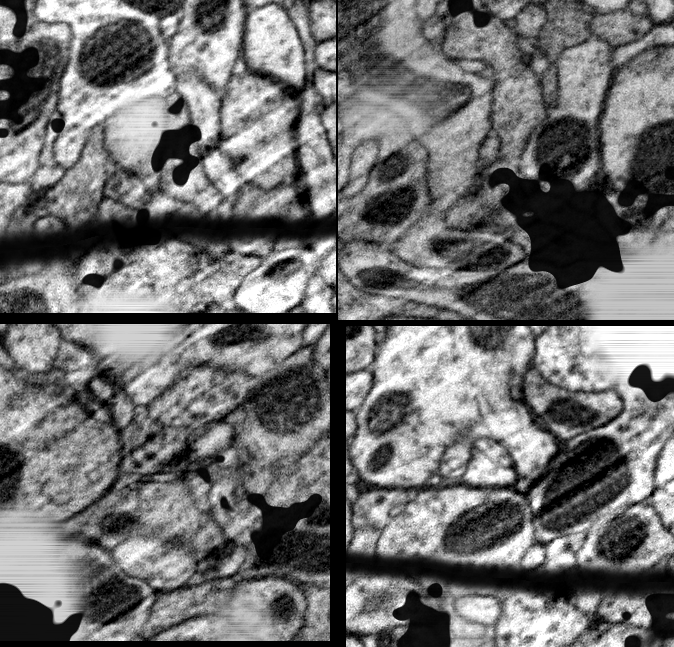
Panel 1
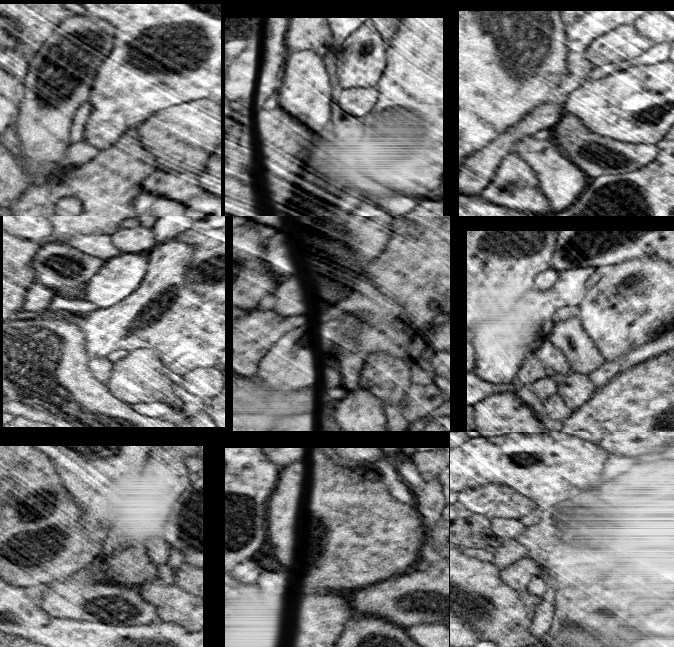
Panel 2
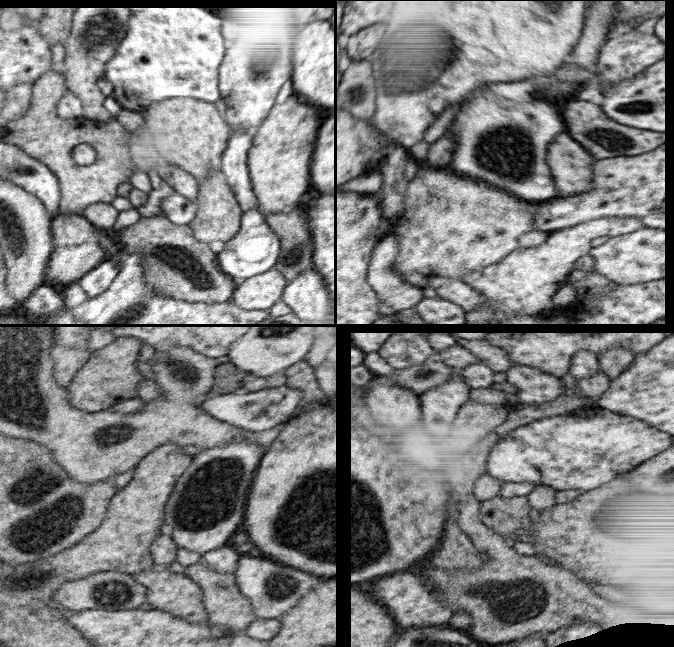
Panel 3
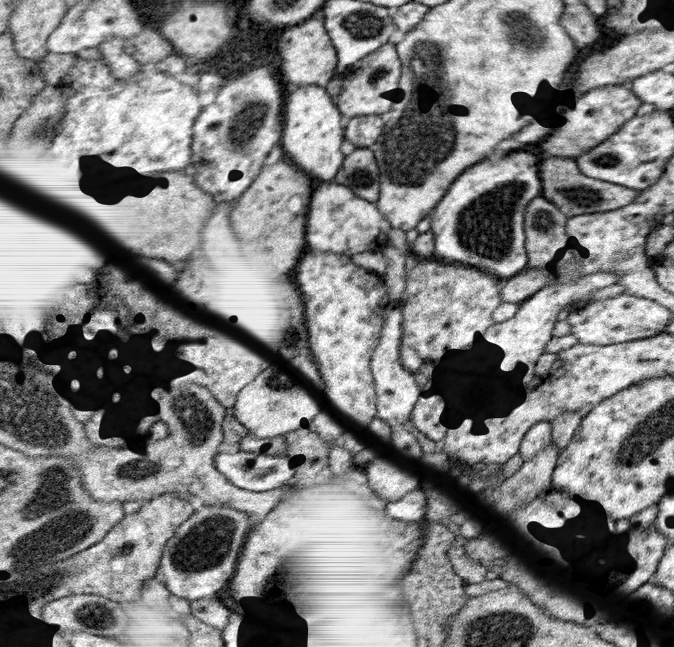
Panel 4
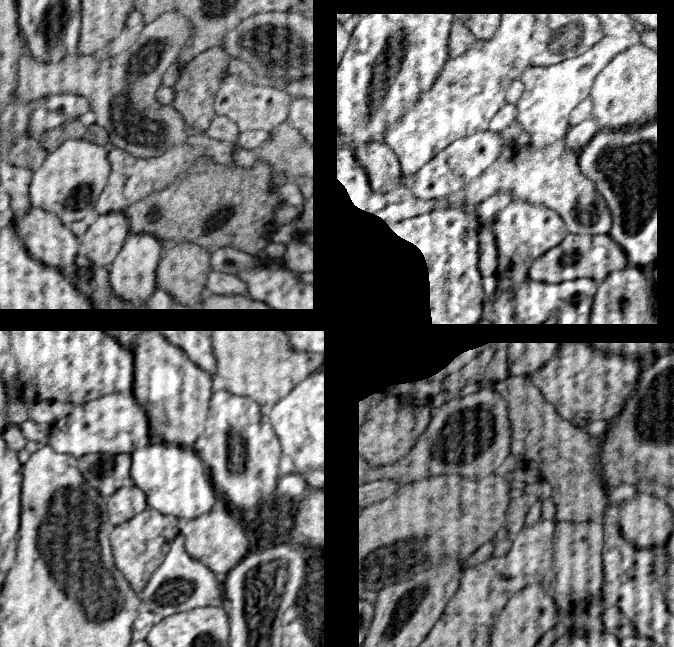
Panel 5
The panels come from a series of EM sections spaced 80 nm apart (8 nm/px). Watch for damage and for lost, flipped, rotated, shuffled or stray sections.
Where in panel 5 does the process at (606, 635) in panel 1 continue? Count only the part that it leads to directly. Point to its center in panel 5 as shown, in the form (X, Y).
(465, 626)

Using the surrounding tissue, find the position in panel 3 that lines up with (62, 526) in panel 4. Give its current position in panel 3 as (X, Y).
(59, 507)

